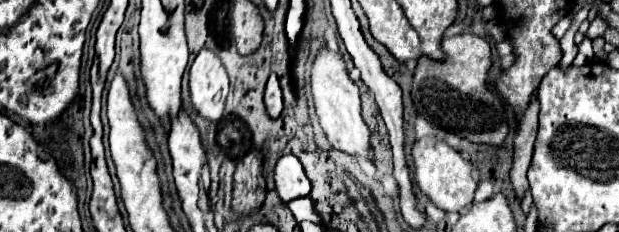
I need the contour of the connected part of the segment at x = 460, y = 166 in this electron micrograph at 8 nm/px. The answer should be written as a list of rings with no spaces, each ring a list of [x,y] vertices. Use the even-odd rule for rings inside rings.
[[[423,137],[415,142],[413,159],[415,159],[415,179],[421,193],[427,195],[431,203],[435,203],[439,209],[457,213],[473,203],[473,193],[477,189],[477,181],[471,177],[473,163],[463,159],[459,151],[455,151],[437,137]]]

